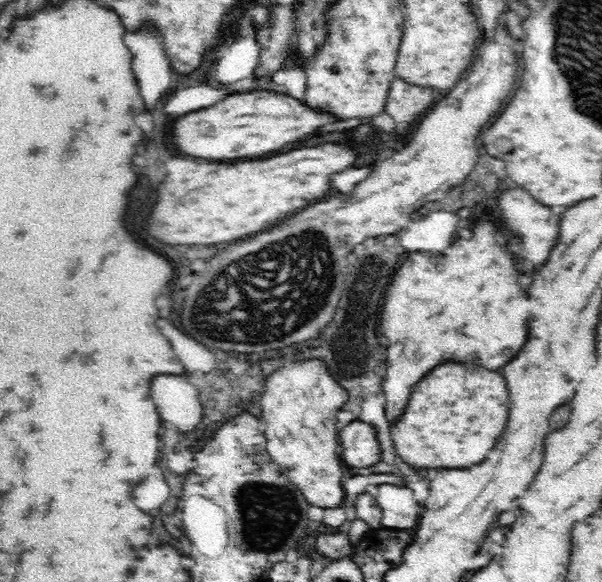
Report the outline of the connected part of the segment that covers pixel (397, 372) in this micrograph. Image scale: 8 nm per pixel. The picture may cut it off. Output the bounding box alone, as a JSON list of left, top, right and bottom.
[379,221,529,422]

